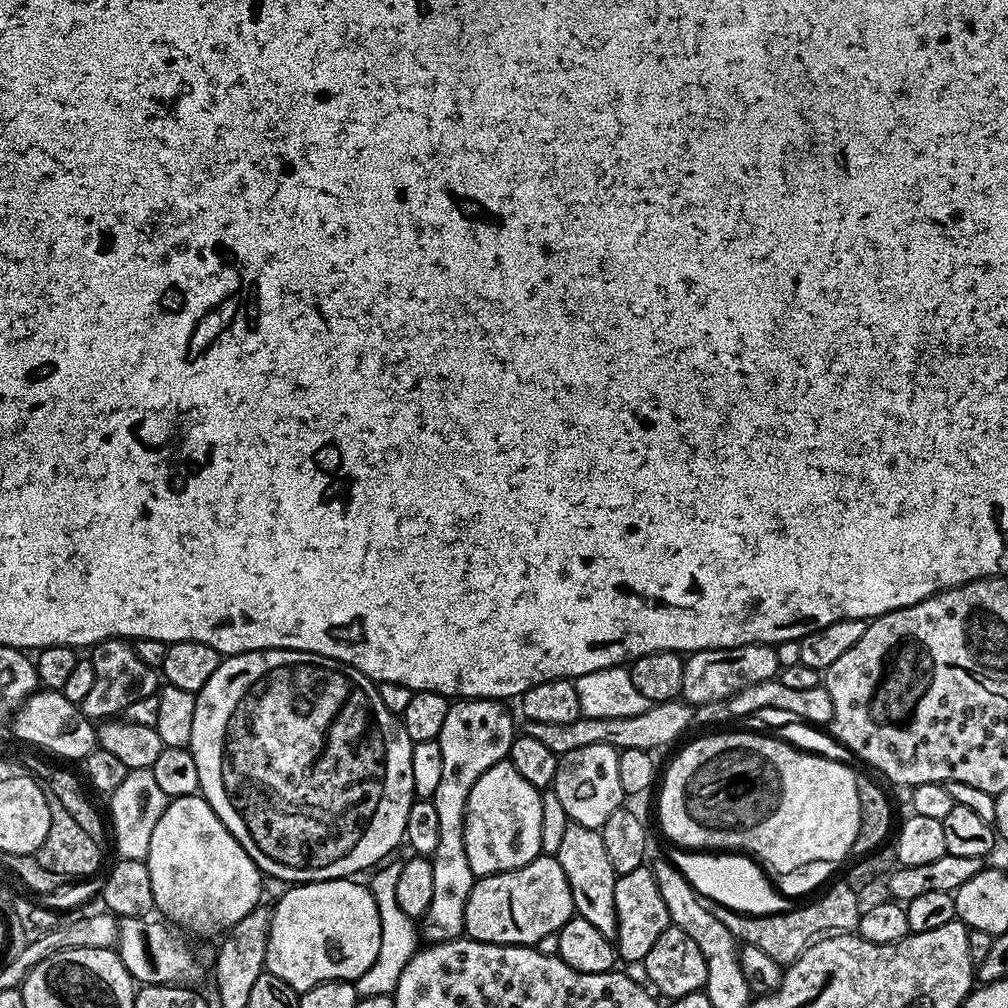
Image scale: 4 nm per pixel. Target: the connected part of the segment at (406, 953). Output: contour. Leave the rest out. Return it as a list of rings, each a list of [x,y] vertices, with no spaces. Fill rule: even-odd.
[[[385,863],[375,873],[377,876],[370,881],[372,897],[378,906],[378,918],[382,926],[382,934],[378,942],[378,958],[374,958],[370,970],[366,970],[366,974],[362,974],[354,982],[357,997],[392,996],[398,986],[398,978],[402,978],[402,970],[406,970],[406,962],[410,962],[410,958],[418,950],[418,943],[416,944],[416,936],[418,940],[418,924],[413,917],[407,916],[402,910],[402,906],[398,906],[394,886],[398,886],[400,864],[392,863]]]

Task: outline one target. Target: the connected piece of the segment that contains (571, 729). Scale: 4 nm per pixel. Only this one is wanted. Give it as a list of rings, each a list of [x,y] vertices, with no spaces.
[[[683,699],[666,700],[663,704],[652,704],[642,714],[630,718],[614,718],[613,720],[581,719],[579,722],[565,726],[563,724],[543,724],[542,722],[528,722],[522,728],[523,735],[538,738],[538,742],[546,742],[550,750],[563,754],[576,747],[578,742],[599,742],[613,744],[618,750],[626,748],[647,748],[657,750],[663,744],[676,740],[692,724],[693,705]]]

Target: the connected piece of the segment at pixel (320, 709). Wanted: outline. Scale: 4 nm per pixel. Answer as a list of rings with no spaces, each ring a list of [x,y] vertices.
[[[264,648],[260,652],[243,652],[221,659],[218,670],[210,674],[210,682],[206,682],[206,686],[202,686],[202,690],[196,693],[190,751],[198,766],[199,795],[211,806],[214,814],[218,814],[226,830],[234,834],[242,850],[250,854],[250,858],[259,866],[265,877],[273,876],[284,880],[289,886],[295,886],[355,877],[355,872],[364,872],[372,867],[375,869],[381,862],[387,861],[391,857],[388,855],[399,844],[405,843],[408,815],[416,796],[412,769],[413,743],[406,734],[403,723],[392,716],[386,706],[382,706],[382,698],[374,681],[357,668],[313,652]]]

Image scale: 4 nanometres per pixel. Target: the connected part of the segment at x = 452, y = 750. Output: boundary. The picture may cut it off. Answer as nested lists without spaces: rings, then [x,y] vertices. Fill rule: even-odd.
[[[460,698],[449,707],[446,722],[438,737],[442,750],[442,778],[438,778],[438,790],[431,802],[438,810],[440,837],[430,859],[434,870],[434,898],[422,918],[422,936],[428,944],[441,944],[455,940],[464,931],[466,898],[474,883],[470,858],[466,858],[464,837],[464,813],[468,811],[468,795],[486,770],[505,759],[512,751],[514,731],[512,716],[499,700]]]

